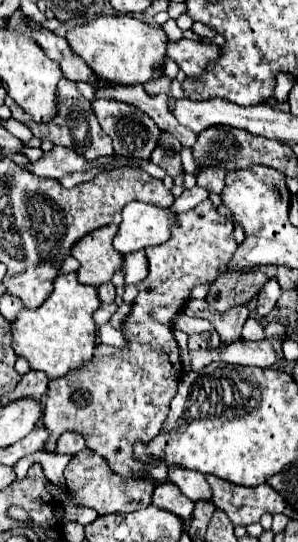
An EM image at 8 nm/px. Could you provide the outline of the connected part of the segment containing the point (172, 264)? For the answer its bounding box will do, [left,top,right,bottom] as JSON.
[42,199,238,481]

